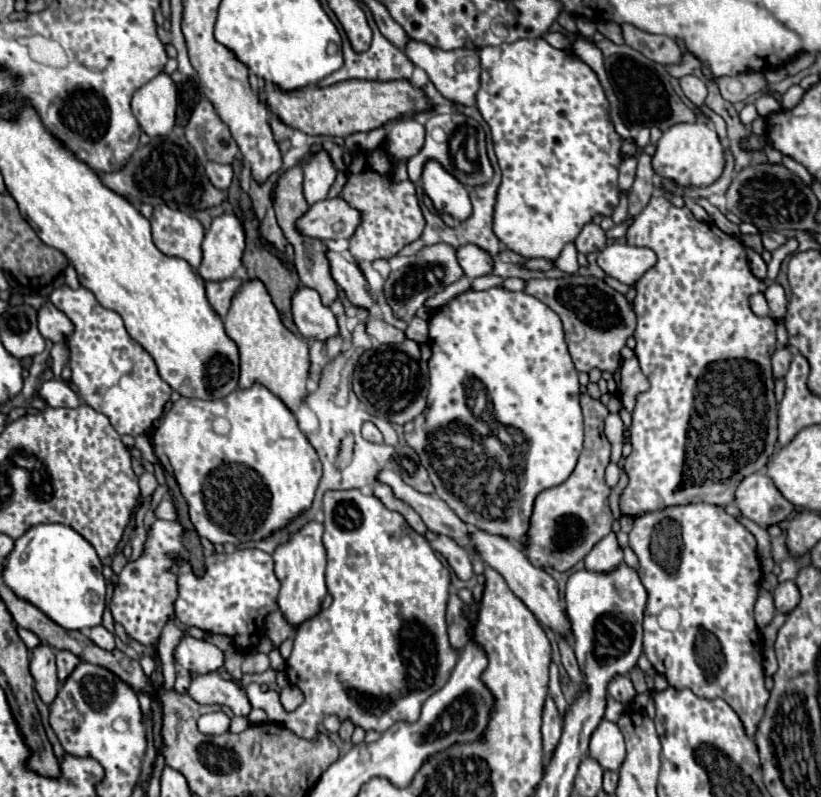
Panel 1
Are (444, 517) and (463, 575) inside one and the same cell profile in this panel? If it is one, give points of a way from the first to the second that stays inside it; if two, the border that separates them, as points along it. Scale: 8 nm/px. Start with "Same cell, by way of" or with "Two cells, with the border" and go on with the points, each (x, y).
Two cells, with the border (439, 535), (451, 537), (458, 545), (469, 550), (472, 556), (473, 570), (476, 575)

